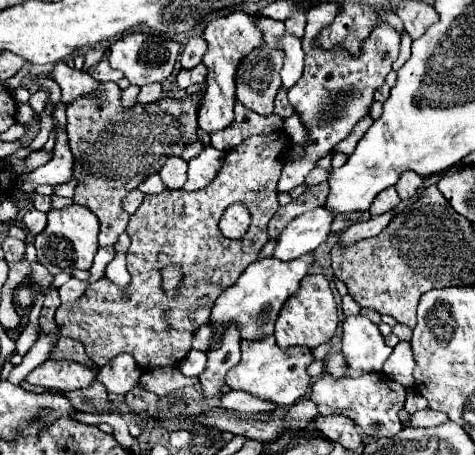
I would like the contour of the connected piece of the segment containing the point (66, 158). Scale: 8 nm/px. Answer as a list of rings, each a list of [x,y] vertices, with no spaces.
[[[59,103],[53,113],[55,123],[55,147],[51,161],[38,167],[33,172],[19,177],[16,187],[25,193],[34,192],[39,185],[56,186],[72,180],[73,155],[67,143],[67,105]]]

